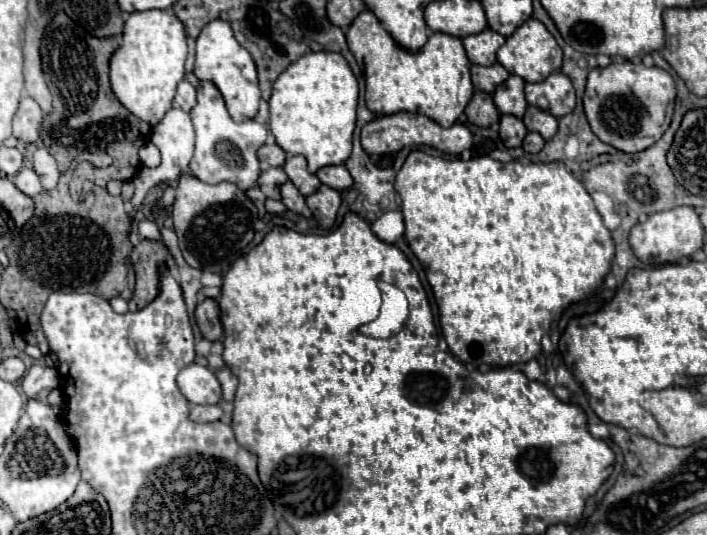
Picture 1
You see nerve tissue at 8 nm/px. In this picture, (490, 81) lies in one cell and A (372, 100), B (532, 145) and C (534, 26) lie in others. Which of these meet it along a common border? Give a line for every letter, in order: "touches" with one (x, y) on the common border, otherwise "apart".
A: touches (470, 77)
B: apart
C: touches (503, 67)

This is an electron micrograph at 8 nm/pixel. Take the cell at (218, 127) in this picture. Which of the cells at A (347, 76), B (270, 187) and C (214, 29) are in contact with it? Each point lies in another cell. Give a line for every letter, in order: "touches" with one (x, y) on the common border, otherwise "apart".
A: touches (268, 128)
B: touches (258, 175)
C: touches (225, 103)

